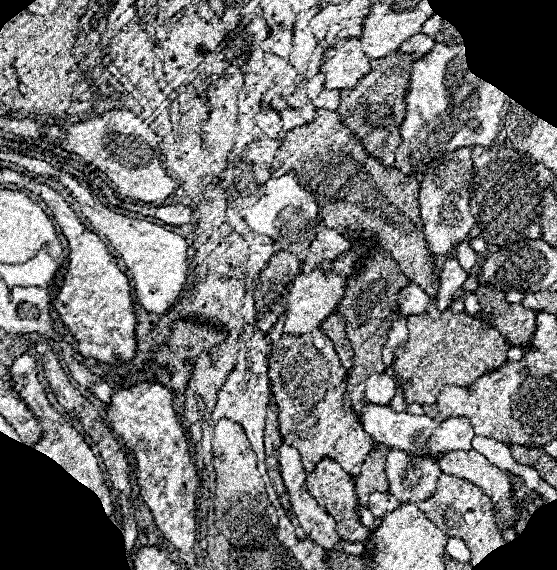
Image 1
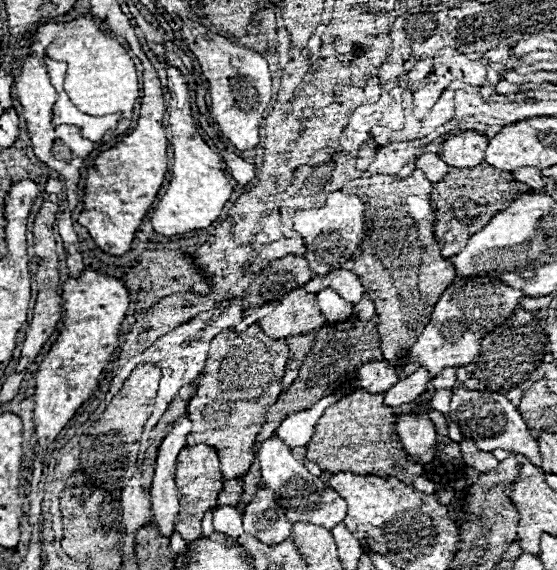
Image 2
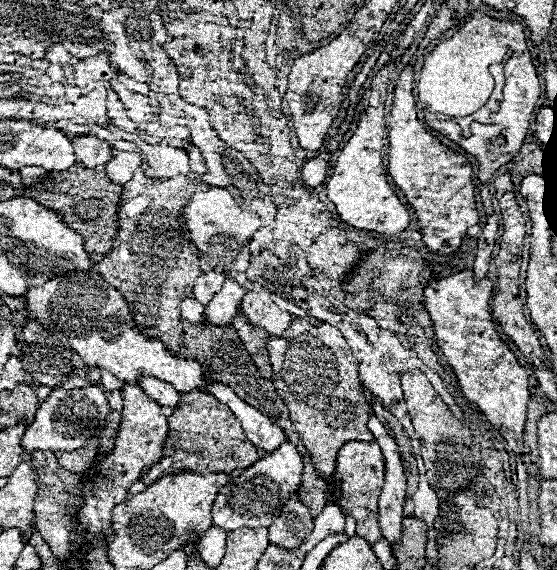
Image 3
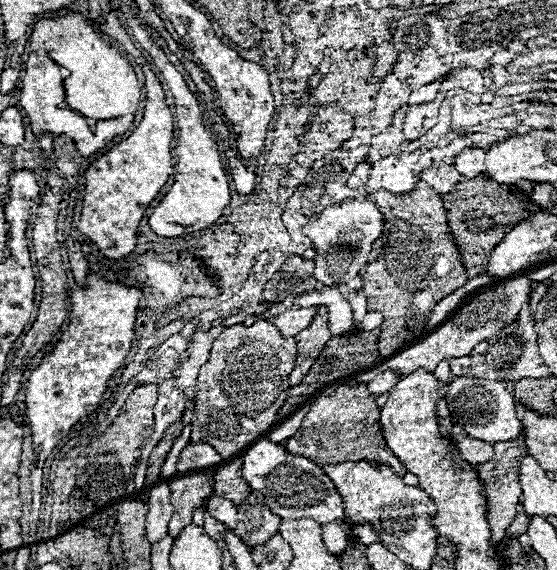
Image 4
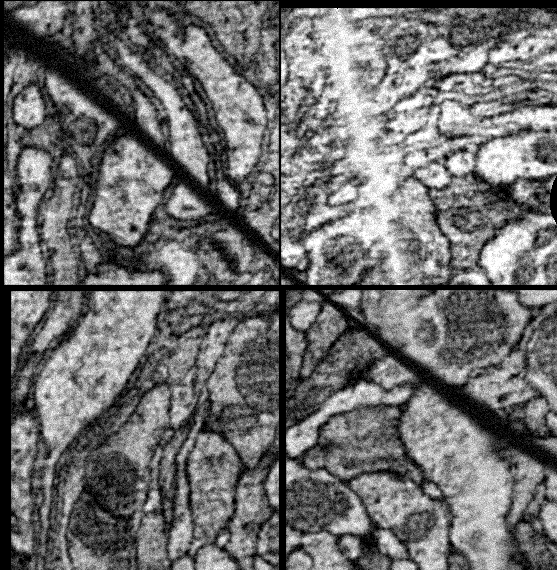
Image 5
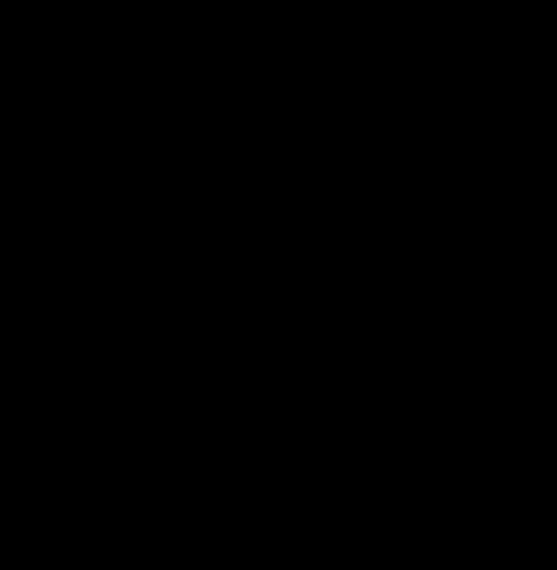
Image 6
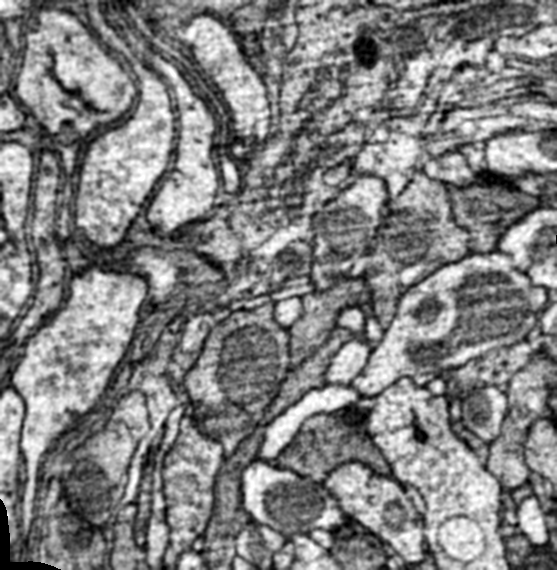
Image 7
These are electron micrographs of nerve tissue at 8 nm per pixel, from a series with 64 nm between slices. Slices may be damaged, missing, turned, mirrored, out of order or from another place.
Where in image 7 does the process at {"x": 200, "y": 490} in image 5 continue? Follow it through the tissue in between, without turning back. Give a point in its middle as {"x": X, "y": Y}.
{"x": 189, "y": 469}

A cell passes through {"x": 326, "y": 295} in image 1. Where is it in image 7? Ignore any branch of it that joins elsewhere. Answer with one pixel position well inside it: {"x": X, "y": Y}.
{"x": 288, "y": 312}

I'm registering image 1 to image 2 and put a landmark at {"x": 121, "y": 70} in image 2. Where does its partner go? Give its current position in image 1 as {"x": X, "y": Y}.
{"x": 23, "y": 210}

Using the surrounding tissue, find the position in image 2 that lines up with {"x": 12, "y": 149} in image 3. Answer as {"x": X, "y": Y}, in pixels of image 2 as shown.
{"x": 544, "y": 149}

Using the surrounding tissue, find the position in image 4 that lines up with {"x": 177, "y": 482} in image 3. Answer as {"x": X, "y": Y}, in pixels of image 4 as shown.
{"x": 374, "y": 472}

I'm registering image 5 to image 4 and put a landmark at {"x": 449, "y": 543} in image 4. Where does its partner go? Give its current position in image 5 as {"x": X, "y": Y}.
{"x": 471, "y": 552}

